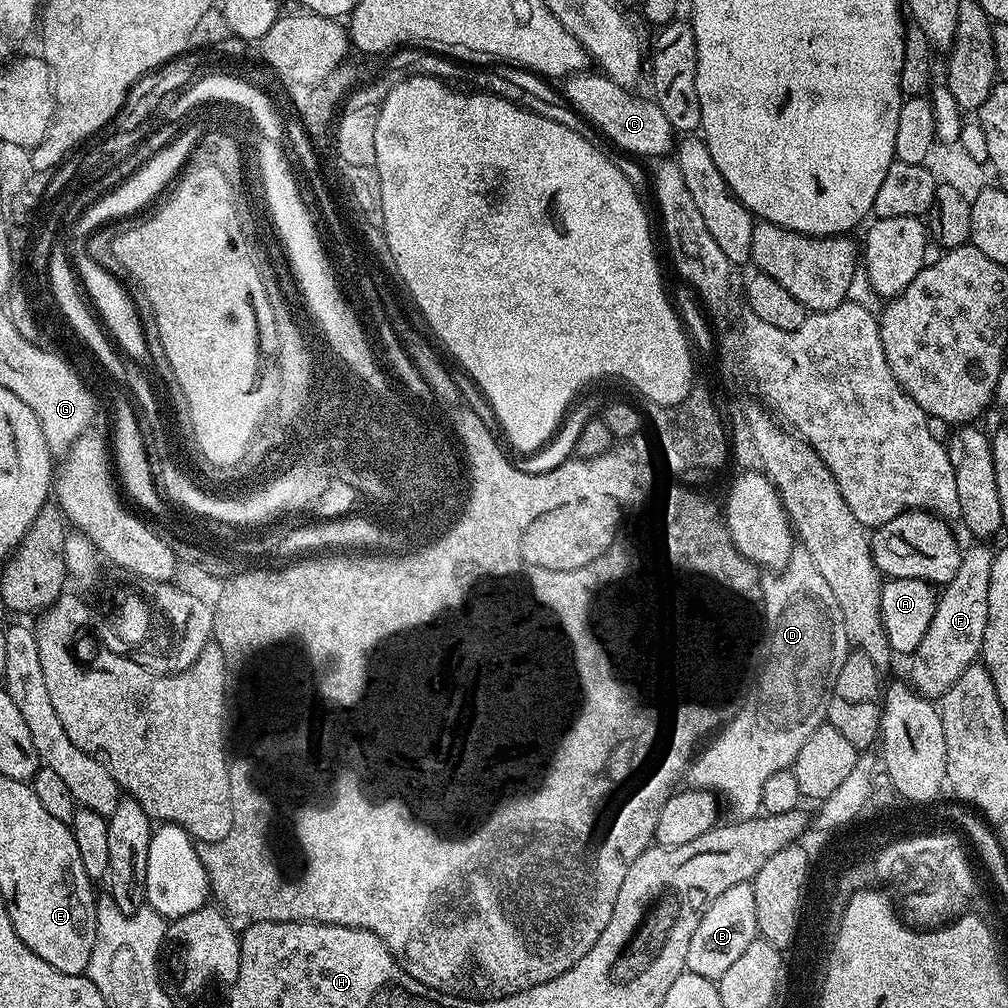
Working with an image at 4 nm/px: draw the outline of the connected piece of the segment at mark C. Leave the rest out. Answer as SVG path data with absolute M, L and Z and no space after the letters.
M585 70L569 75L563 84L565 96L563 99L579 112L589 125L596 127L597 124L620 147L621 153L631 154L636 158L641 158L640 156L664 158L673 151L678 140L677 133L672 131L670 122L666 122L666 114L662 114L655 99L643 100L640 96L632 96L636 94L618 86L610 77L596 70Z

